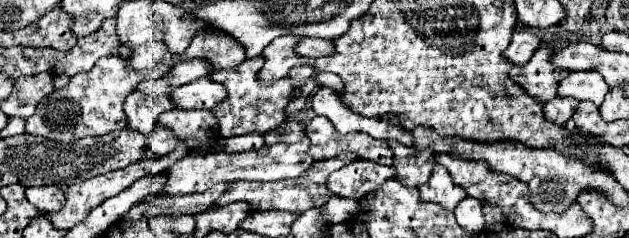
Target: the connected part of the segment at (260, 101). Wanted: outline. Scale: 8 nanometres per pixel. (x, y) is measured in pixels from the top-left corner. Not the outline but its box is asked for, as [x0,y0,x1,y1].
[209,56,293,138]

